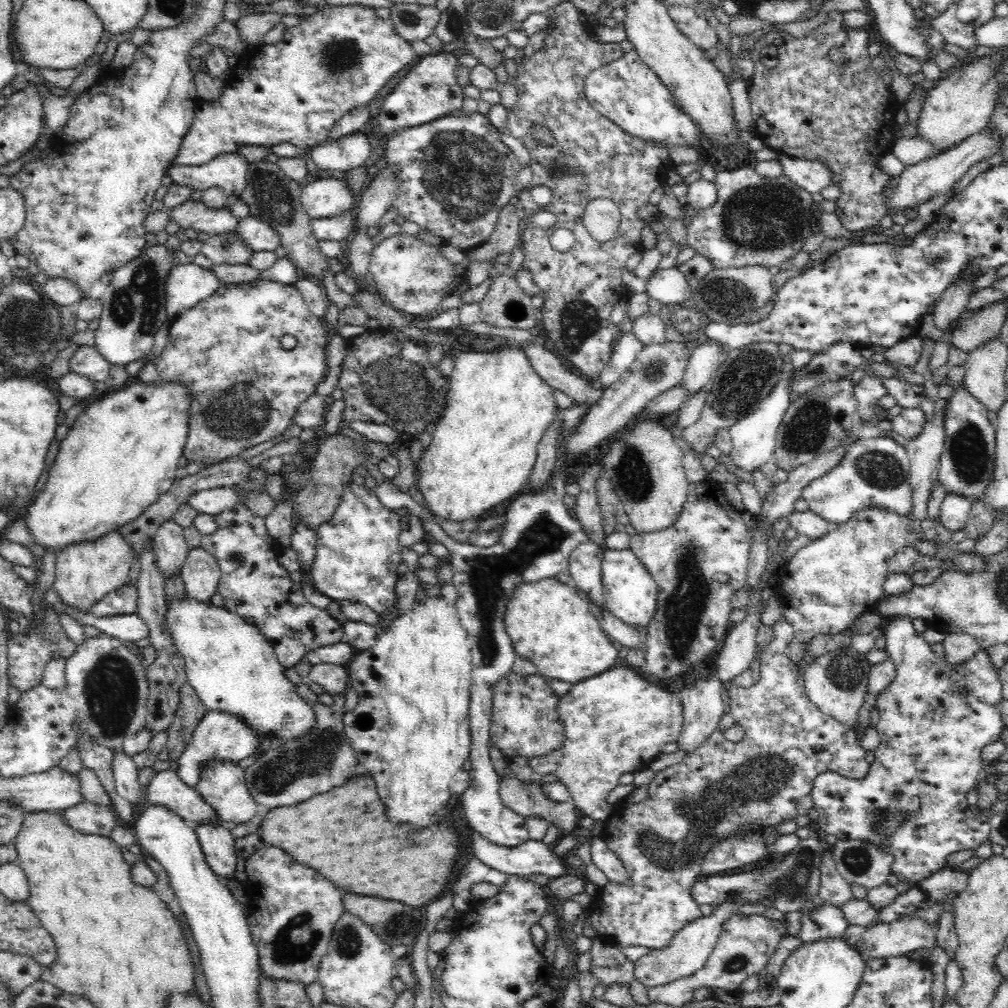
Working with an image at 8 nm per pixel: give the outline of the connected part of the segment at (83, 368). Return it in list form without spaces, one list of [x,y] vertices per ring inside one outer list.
[[[82,345],[69,360],[70,371],[81,374],[94,382],[108,378],[110,363],[97,351],[95,345]]]

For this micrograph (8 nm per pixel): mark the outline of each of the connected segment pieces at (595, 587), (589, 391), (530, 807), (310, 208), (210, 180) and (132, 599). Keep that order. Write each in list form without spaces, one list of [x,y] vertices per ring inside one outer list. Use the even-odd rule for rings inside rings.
[[[587,541],[576,547],[569,558],[569,572],[596,606],[605,606],[601,581],[601,560],[606,548]]]
[[[521,346],[532,368],[554,391],[560,391],[578,404],[592,406],[602,400],[604,394],[598,382],[584,380],[579,373],[572,372],[551,350],[540,346]]]
[[[504,776],[499,782],[499,792],[505,808],[524,817],[540,817],[550,822],[552,820],[552,802],[540,796],[543,790],[538,784],[526,784],[522,786],[516,778]]]
[[[315,178],[303,184],[301,203],[311,219],[336,216],[354,203],[352,190],[339,178]]]
[[[224,152],[206,164],[172,166],[166,174],[176,184],[190,186],[194,191],[218,187],[224,191],[226,198],[238,199],[246,188],[249,164],[239,152]]]
[[[124,585],[115,591],[109,592],[102,600],[95,602],[90,612],[96,617],[109,617],[132,614],[136,608],[136,586]]]

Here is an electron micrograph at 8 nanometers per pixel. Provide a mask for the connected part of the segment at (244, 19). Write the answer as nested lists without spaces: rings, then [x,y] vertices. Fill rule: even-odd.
[[[244,13],[235,20],[235,25],[240,37],[252,48],[264,42],[266,33],[280,24],[280,18],[282,15],[279,13]]]

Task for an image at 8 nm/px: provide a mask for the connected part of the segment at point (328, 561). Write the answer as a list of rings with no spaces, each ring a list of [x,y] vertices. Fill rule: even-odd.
[[[345,482],[345,492],[341,494],[340,504],[328,521],[315,528],[317,532],[317,546],[315,548],[315,559],[311,564],[310,577],[316,590],[331,600],[347,600],[352,603],[365,604],[368,608],[376,611],[381,617],[386,613],[394,616],[397,610],[395,604],[399,599],[395,589],[400,580],[398,566],[403,561],[399,542],[400,519],[397,511],[387,509],[380,504],[374,496],[374,489],[358,486],[353,482]]]

